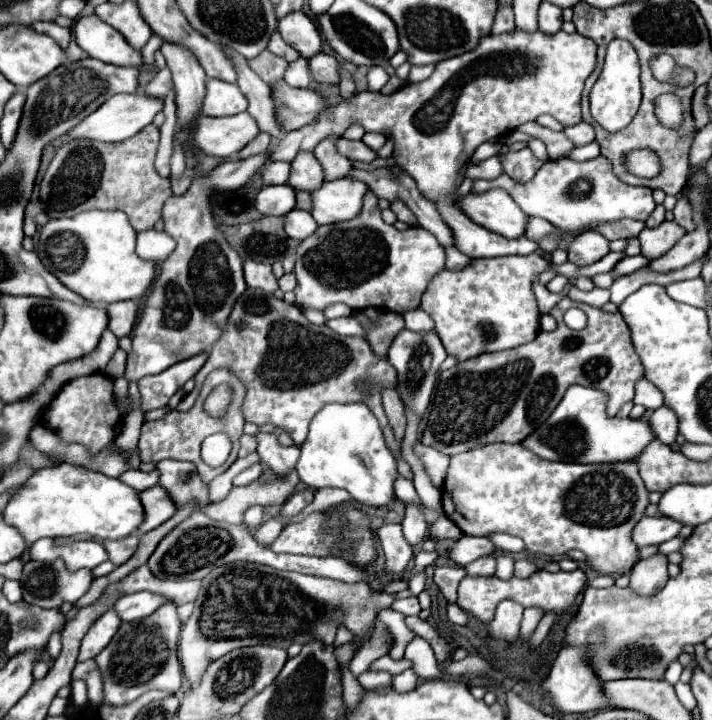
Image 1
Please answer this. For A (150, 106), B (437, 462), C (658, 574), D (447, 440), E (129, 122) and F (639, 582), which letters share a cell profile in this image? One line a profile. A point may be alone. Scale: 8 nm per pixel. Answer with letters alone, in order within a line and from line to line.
A E
B
C F
D

